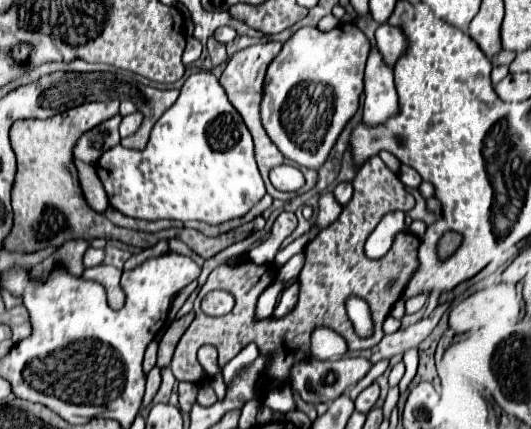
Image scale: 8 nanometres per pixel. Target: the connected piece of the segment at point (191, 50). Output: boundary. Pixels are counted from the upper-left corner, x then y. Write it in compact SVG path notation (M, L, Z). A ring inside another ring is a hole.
M188 38L188 40L186 40L186 50L184 50L182 62L184 62L186 66L192 64L194 60L200 58L200 52L202 52L202 44L200 44L196 38Z

